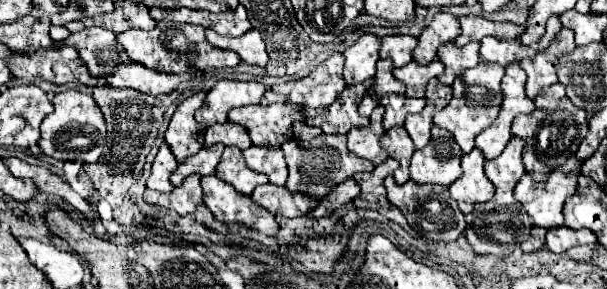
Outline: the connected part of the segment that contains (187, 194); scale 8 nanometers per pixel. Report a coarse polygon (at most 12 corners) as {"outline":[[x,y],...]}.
{"outline":[[193,174],[169,194],[145,190],[149,204],[193,214],[203,204],[199,178]]}

